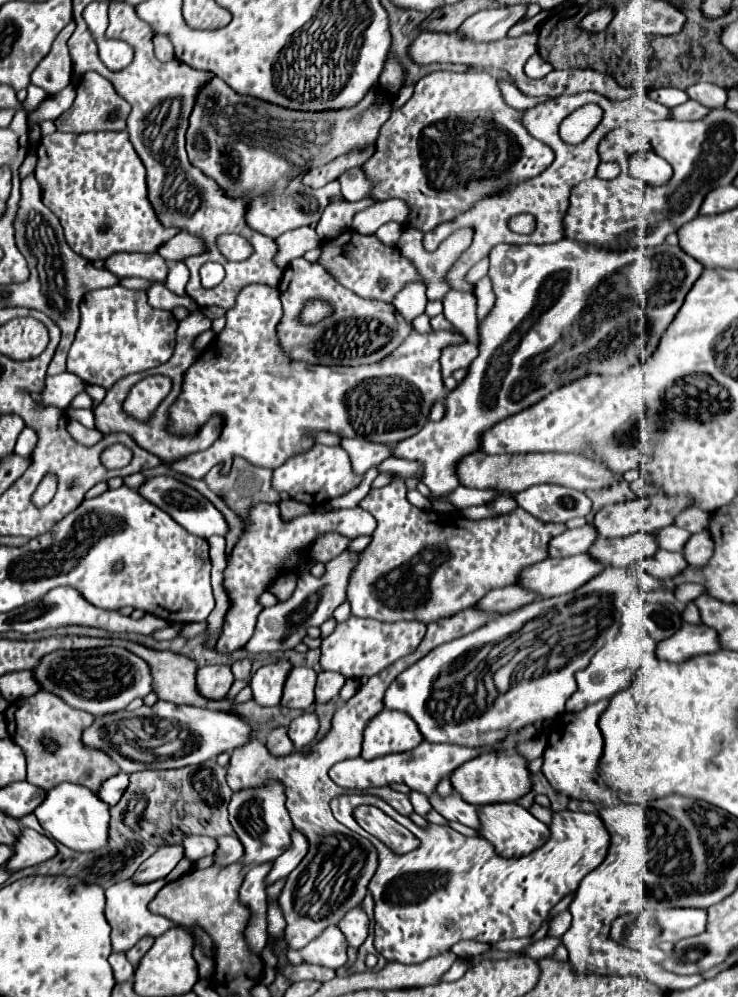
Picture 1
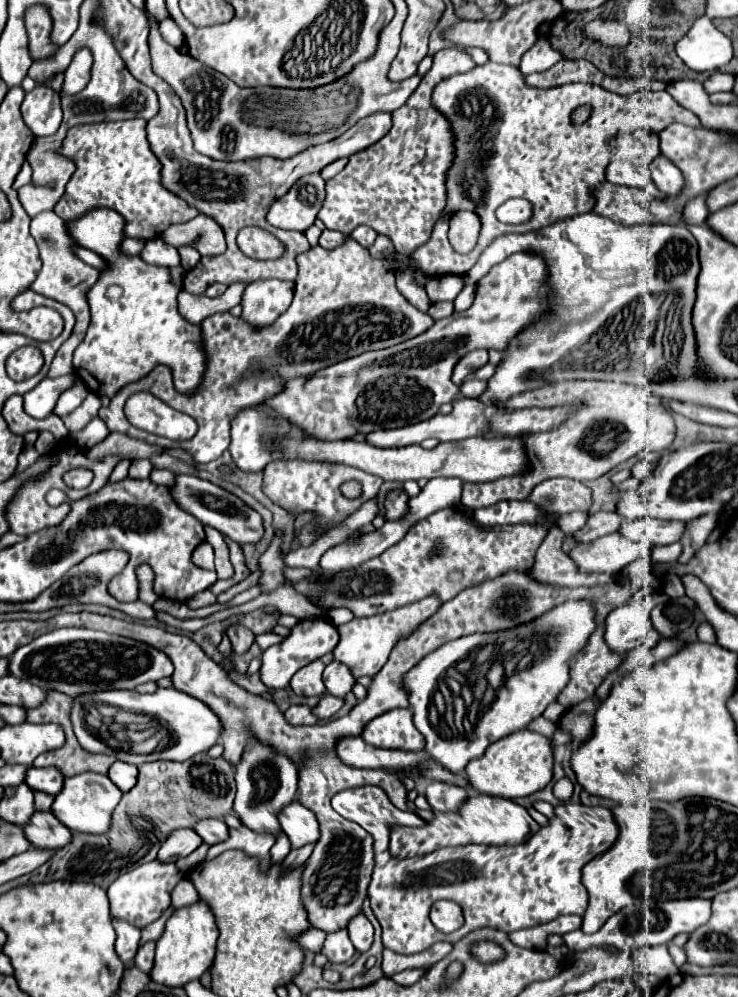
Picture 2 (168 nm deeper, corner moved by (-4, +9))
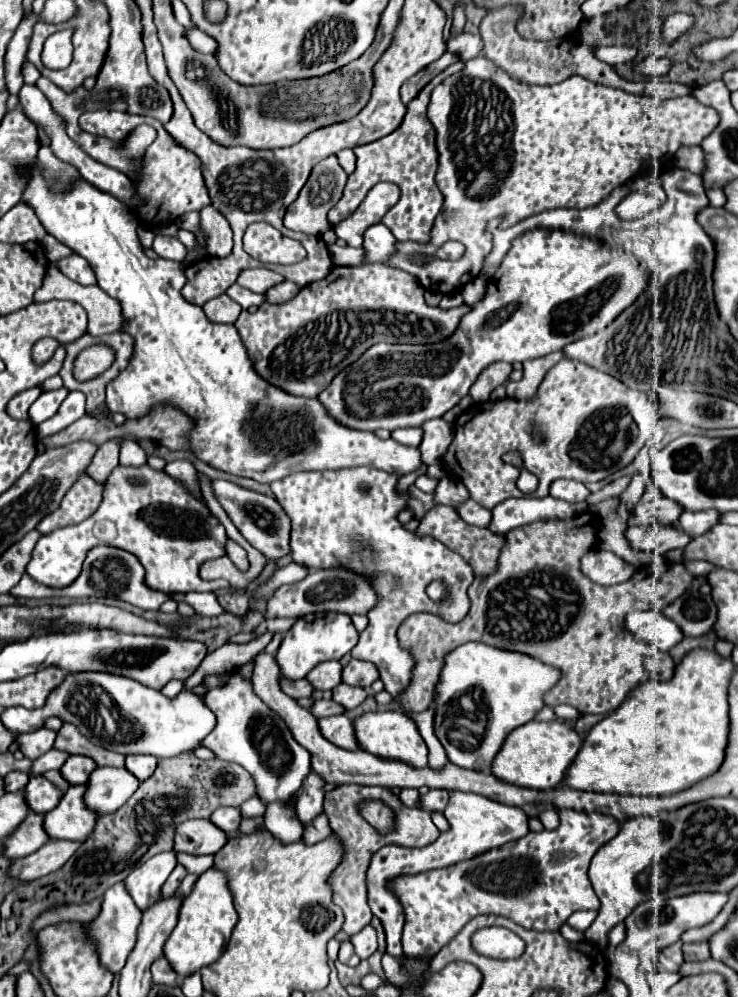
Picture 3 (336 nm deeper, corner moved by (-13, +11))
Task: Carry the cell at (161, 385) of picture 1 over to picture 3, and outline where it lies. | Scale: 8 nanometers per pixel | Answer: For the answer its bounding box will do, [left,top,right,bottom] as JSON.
[22,166,422,484]

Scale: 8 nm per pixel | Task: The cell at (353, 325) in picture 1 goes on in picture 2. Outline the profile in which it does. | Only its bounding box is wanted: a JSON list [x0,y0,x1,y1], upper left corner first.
[99,236,435,464]

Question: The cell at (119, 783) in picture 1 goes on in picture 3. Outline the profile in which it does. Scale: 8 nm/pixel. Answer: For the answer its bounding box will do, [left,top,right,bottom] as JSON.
[126,754,156,782]

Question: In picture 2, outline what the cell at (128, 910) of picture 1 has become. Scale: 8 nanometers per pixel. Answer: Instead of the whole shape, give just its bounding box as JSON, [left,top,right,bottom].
[107,860,181,928]

